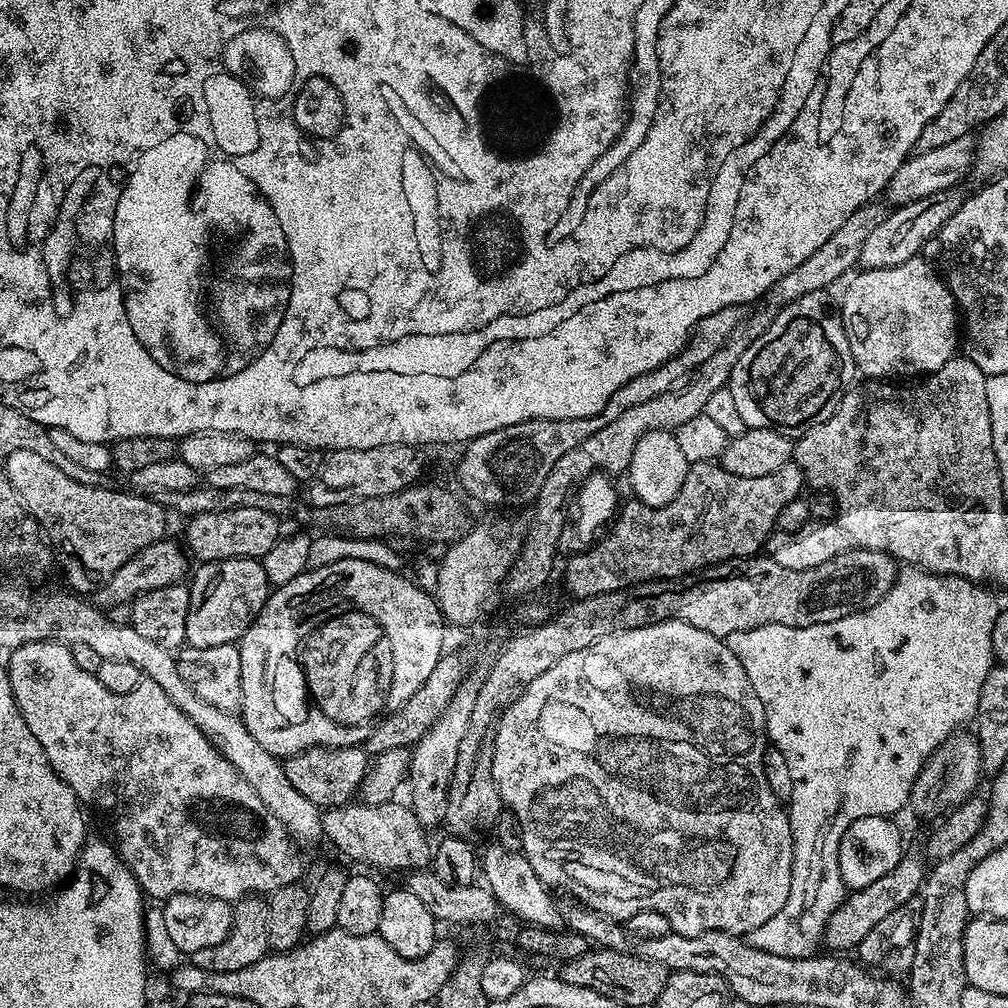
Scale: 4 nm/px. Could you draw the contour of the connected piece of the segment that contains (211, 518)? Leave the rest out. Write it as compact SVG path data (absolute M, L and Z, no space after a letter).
M267 507L262 509L232 508L226 509L225 512L199 513L197 516L191 517L187 521L187 524L188 529L184 532L185 541L183 540L183 543L186 545L187 551L193 557L196 555L198 558L197 561L200 562L225 560L226 558L234 558L235 556L262 558L268 553L270 546L274 546L282 535L282 529L280 529L279 522L276 521L275 514L270 512Z

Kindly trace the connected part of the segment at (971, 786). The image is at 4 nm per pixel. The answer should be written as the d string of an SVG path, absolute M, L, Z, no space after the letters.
M957 730L934 750L931 758L922 766L912 787L910 808L920 816L936 816L947 813L957 804L967 800L977 791L976 783L982 777L980 766L980 741L971 731Z

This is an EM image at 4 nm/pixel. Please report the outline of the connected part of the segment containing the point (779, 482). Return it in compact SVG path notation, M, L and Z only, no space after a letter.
M716 462L693 464L682 482L682 490L669 504L651 508L635 498L629 499L629 504L619 509L615 523L588 551L567 557L564 584L569 597L585 600L603 592L645 584L647 580L674 580L677 576L699 573L700 569L711 568L714 564L757 555L777 527L776 519L782 514L782 506L797 499L805 488L804 471L794 462L762 478L738 478L738 474L730 474Z

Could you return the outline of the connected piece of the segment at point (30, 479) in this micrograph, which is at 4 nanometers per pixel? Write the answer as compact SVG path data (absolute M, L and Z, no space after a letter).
M14 450L3 461L2 467L10 478L10 486L14 486L18 498L28 509L29 516L42 529L43 535L57 549L60 547L66 555L72 556L68 560L69 585L67 584L67 587L73 593L88 594L84 593L88 591L91 593L94 586L103 584L106 578L113 576L118 570L118 566L122 566L130 558L134 558L134 554L138 554L143 548L150 546L156 540L165 539L165 505L149 498L147 495L139 495L132 490L115 492L112 486L83 485L62 474L61 470L58 470L53 463L46 462L45 458L42 458L39 454L34 454L31 450Z

